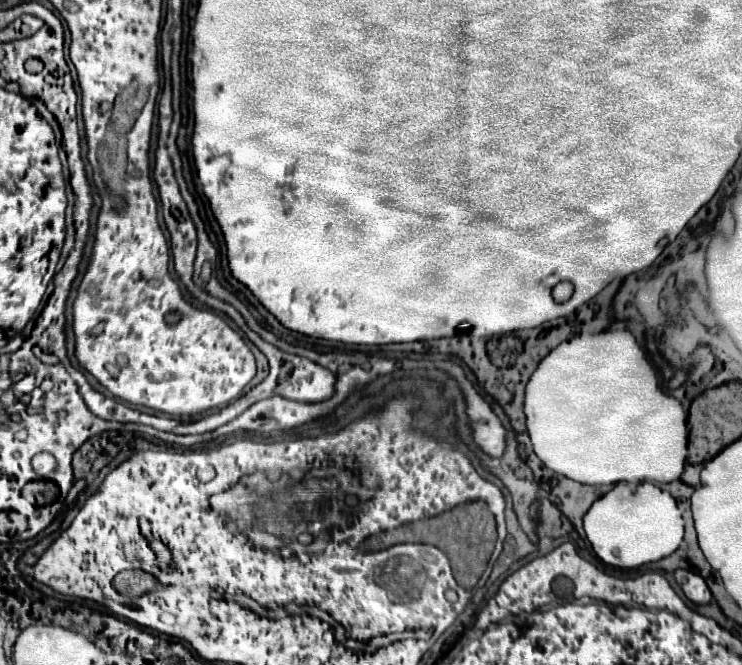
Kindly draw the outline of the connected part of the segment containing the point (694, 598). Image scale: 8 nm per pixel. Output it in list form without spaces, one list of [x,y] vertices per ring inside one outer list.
[[[675,570],[675,580],[677,584],[681,586],[683,594],[697,606],[705,606],[705,604],[711,604],[713,602],[713,596],[705,584],[705,580],[691,572],[691,570]]]

